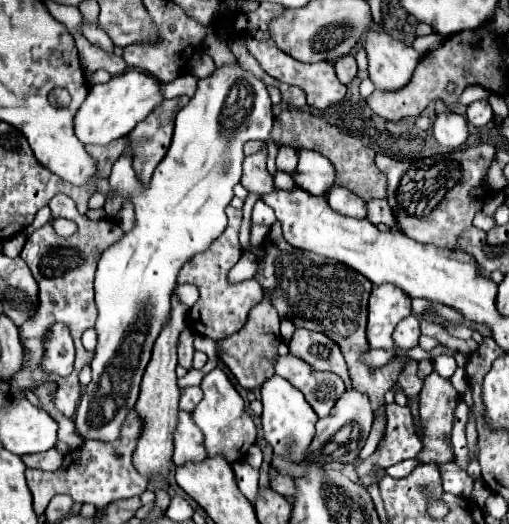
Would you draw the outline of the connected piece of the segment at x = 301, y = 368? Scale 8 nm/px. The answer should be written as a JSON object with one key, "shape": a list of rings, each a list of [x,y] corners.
{"shape":[[[292,354],[278,356],[274,372],[294,384],[306,396],[308,404],[318,416],[328,416],[338,400],[338,394],[344,390],[344,382],[336,374],[316,372],[310,364]]]}

